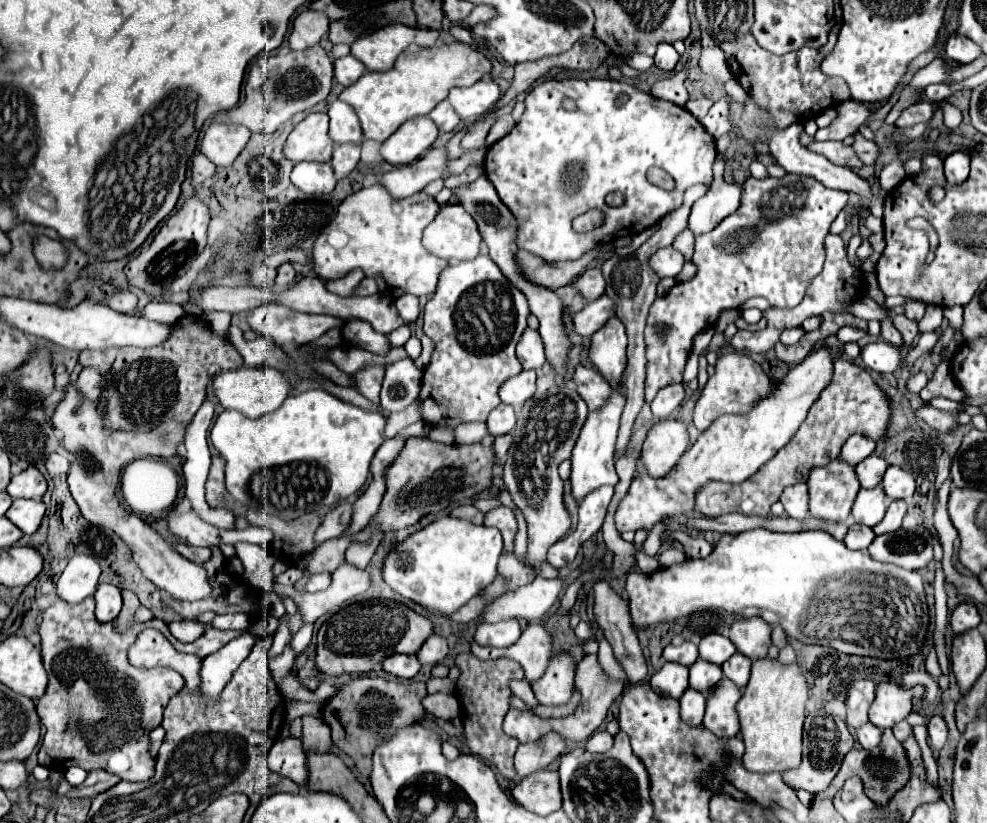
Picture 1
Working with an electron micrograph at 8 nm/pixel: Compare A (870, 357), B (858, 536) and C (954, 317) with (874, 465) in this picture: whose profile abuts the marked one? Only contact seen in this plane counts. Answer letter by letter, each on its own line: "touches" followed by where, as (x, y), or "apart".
A: apart
B: apart
C: apart

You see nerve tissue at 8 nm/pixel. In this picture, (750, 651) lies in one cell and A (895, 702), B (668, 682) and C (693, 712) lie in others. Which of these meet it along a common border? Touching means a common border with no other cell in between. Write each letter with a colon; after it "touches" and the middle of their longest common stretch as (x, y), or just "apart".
A: apart
B: apart
C: apart

